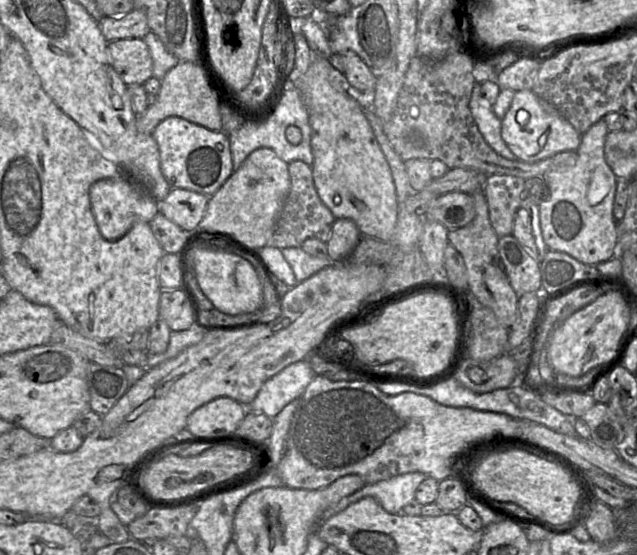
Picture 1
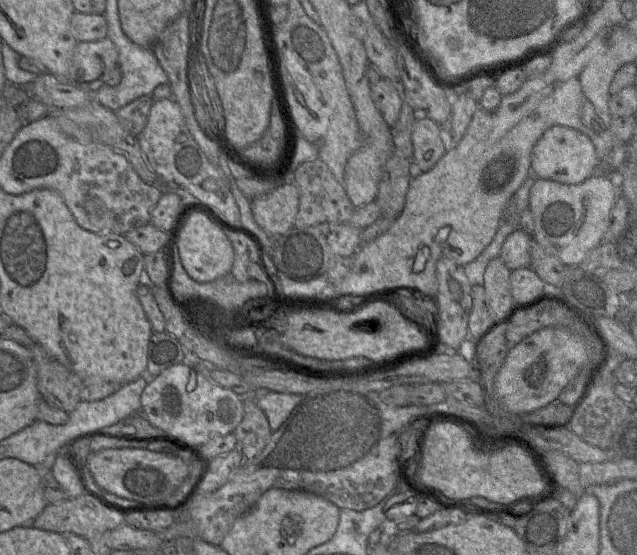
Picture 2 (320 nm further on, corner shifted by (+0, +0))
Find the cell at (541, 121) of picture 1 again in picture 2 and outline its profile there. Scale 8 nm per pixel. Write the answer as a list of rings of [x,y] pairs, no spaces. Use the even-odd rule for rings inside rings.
[[[554,125],[536,142],[531,153],[531,173],[538,178],[563,184],[580,184],[600,167],[600,157],[588,136],[578,130]]]

